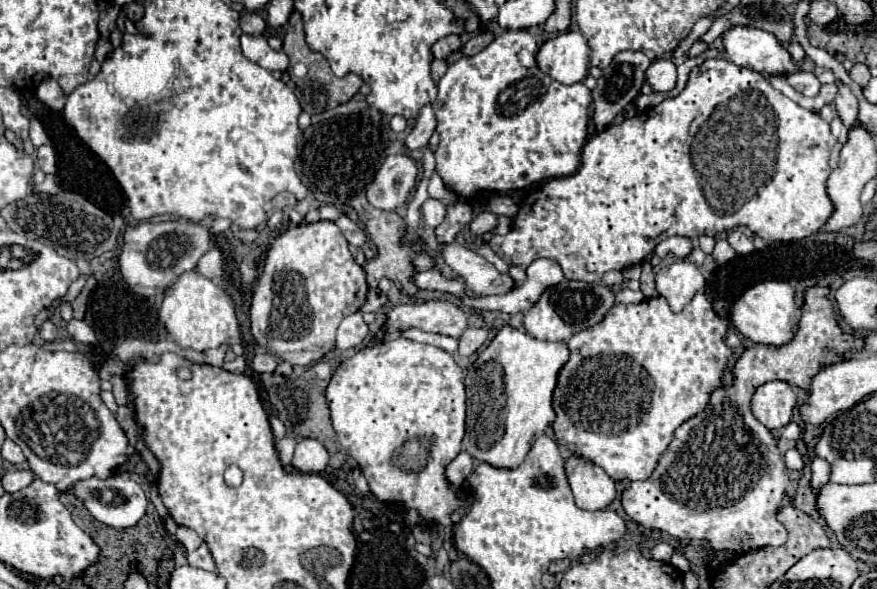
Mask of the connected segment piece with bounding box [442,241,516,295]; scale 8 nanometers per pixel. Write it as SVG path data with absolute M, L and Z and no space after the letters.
M456 241L446 245L442 255L448 267L460 279L464 279L466 287L470 287L478 295L502 295L516 287L514 279L508 273L500 273L484 257L476 255L474 251Z

